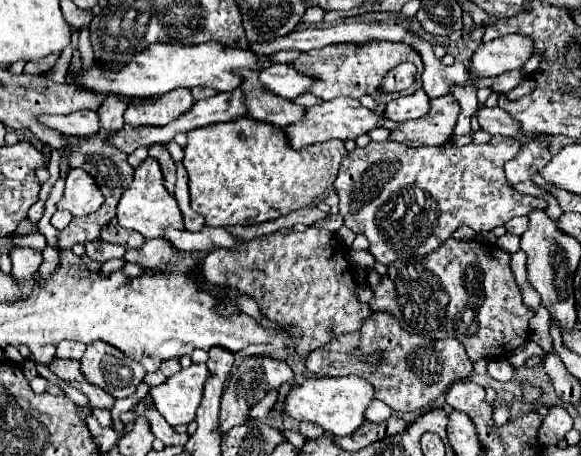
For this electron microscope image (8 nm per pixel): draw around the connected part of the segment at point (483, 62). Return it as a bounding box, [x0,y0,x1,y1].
[469,34,531,78]

